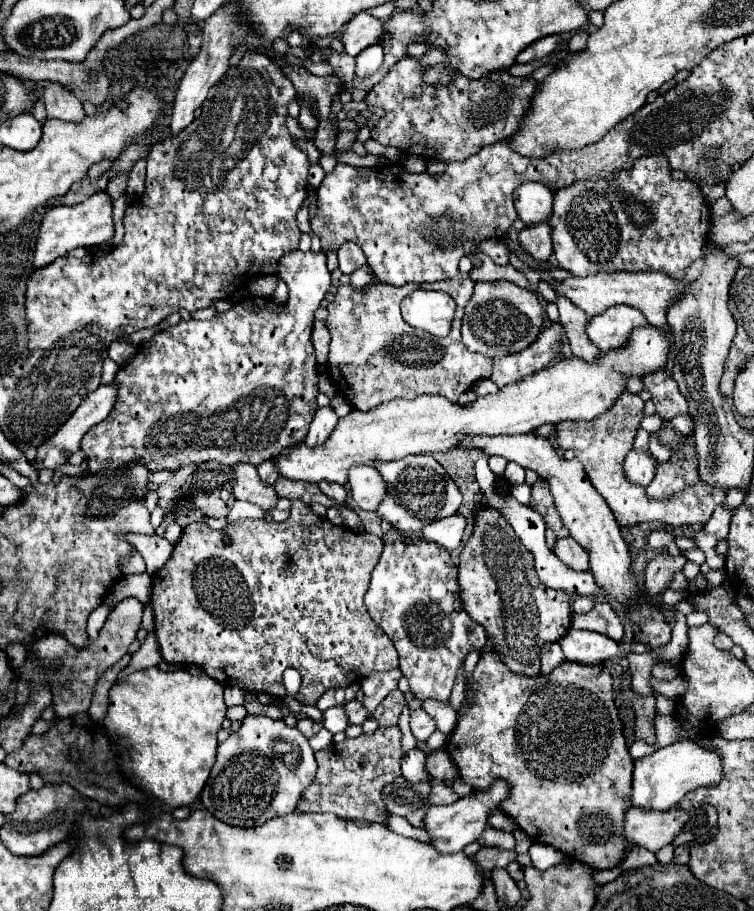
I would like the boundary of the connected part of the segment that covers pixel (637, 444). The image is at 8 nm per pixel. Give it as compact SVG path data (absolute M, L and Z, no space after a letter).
M638 427L638 433L636 433L636 437L634 437L634 447L632 447L632 449L640 449L642 453L652 455L652 453L648 451L648 441L650 441L650 433L644 431L642 427Z

